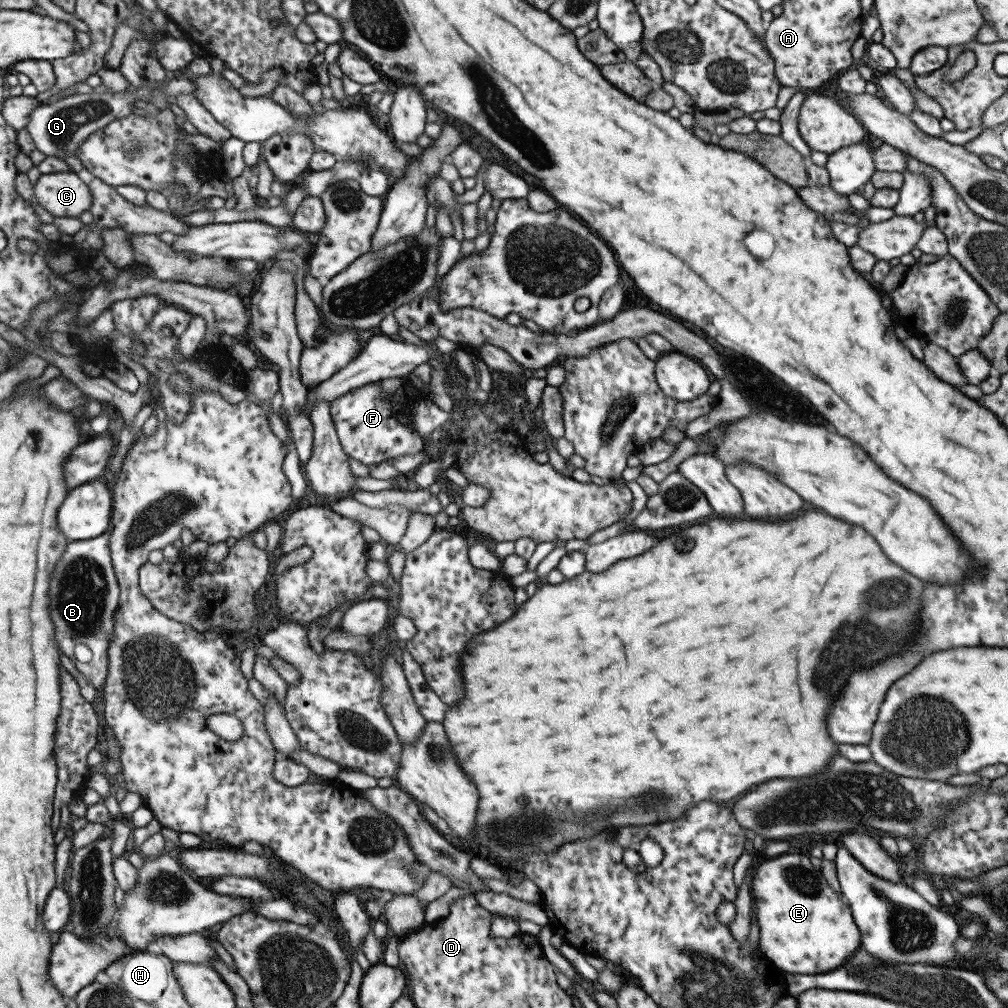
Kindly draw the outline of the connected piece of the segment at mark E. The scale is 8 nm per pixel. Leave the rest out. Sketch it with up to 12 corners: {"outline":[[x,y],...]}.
{"outline":[[803,854],[752,875],[760,950],[822,974],[858,950],[851,908]]}

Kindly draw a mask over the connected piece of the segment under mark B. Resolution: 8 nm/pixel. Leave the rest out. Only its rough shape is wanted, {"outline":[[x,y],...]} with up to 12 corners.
{"outline":[[108,530],[70,541],[48,610],[60,650],[96,690],[120,596]]}

